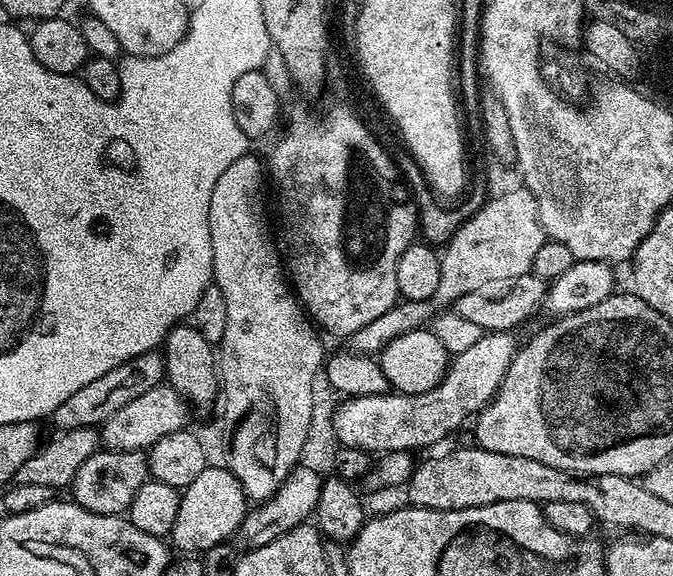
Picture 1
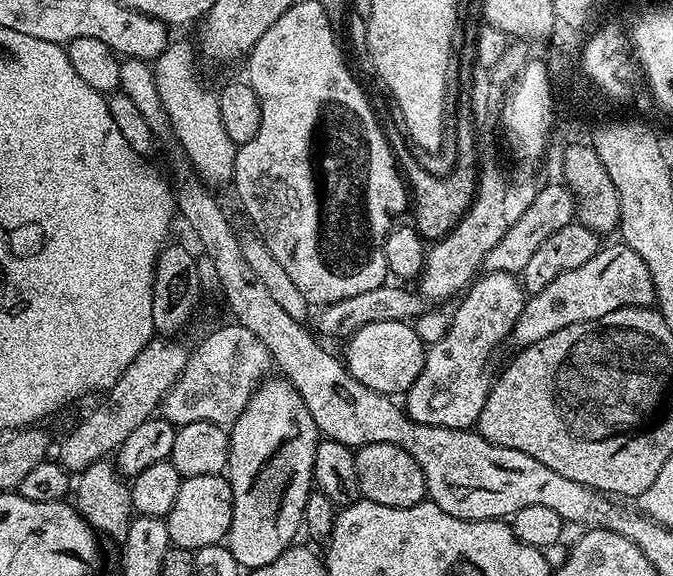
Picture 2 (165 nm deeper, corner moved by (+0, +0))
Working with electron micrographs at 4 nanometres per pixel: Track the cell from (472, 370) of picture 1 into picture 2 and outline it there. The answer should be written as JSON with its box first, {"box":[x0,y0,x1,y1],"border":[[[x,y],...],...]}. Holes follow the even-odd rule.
{"box":[510,242,657,346],"border":[[[615,242],[601,247],[590,262],[582,262],[578,270],[566,270],[566,274],[558,274],[546,290],[531,293],[524,301],[524,309],[510,335],[516,346],[542,342],[554,330],[562,330],[566,326],[574,326],[583,320],[602,318],[602,314],[610,314],[619,308],[651,308],[657,303],[656,291],[650,270],[646,270],[646,262],[630,250],[623,242]]]}

